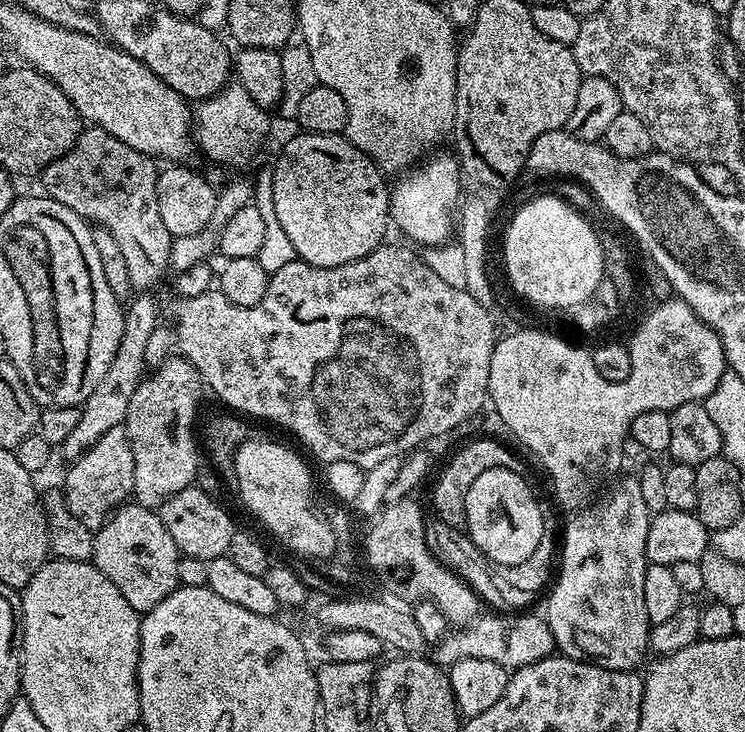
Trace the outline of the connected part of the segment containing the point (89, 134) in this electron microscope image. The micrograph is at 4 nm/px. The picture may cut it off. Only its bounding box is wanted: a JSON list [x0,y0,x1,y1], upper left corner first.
[38,126,174,290]

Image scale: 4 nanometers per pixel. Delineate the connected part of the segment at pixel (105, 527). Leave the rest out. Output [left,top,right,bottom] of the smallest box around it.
[91,502,182,613]

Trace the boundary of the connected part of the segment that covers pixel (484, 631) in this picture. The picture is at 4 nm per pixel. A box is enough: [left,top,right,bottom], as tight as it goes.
[435,614,557,670]

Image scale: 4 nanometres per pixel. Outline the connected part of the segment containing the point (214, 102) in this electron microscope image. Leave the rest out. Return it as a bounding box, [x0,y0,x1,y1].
[194,82,269,164]

